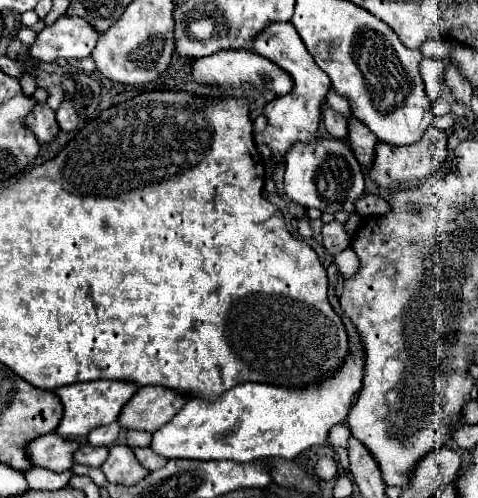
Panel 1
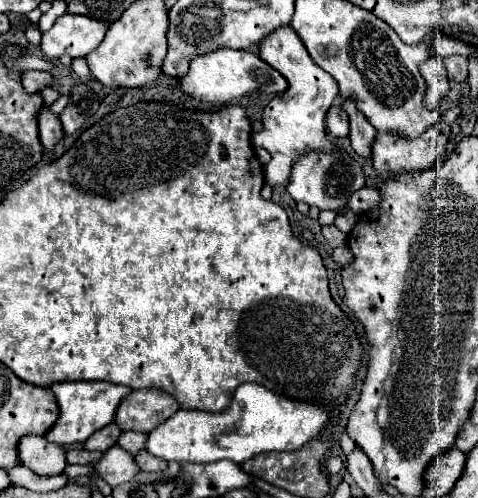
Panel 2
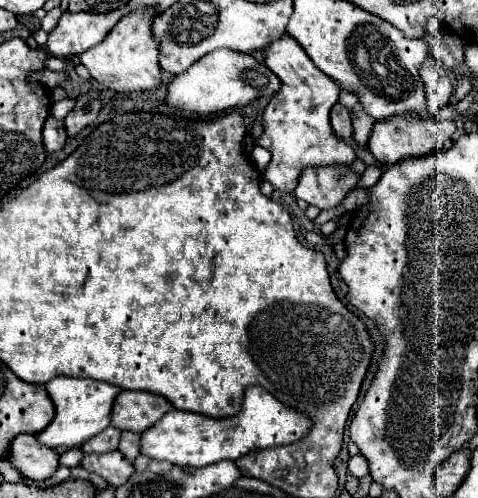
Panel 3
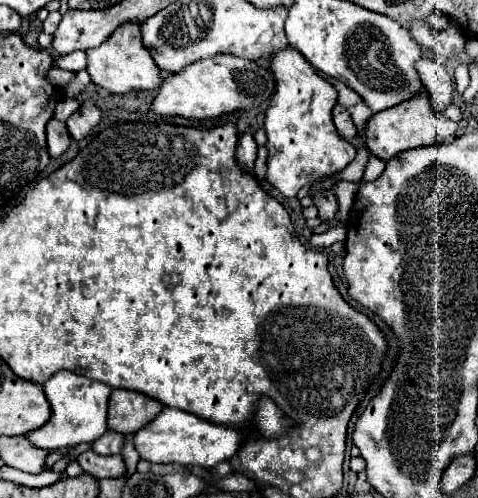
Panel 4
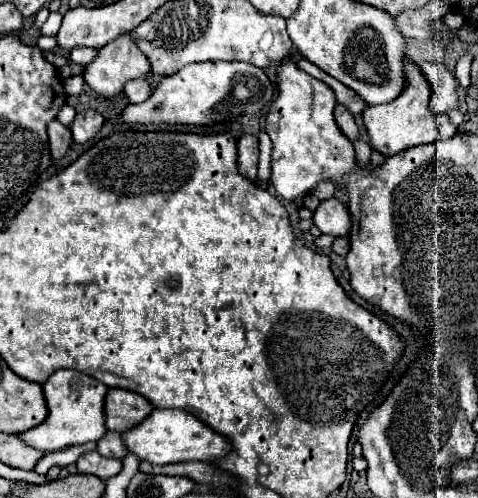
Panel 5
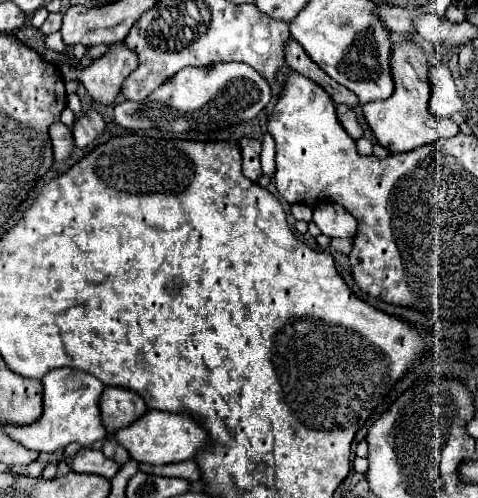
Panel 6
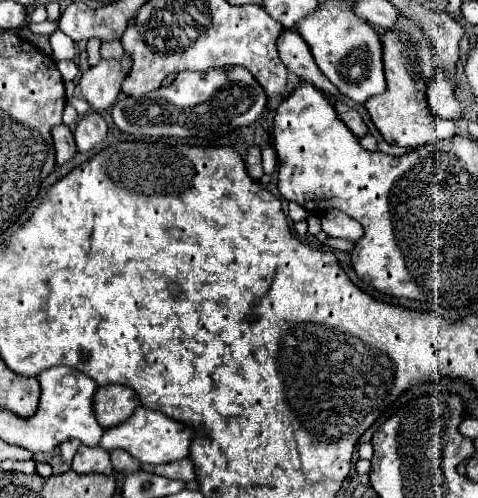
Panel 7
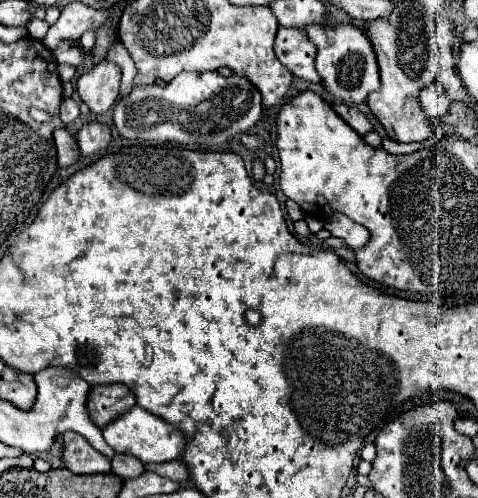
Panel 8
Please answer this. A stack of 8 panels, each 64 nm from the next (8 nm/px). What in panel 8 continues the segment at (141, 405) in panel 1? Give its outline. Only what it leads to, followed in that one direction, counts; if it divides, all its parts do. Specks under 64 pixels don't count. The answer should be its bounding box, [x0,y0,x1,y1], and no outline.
[86,384,136,426]

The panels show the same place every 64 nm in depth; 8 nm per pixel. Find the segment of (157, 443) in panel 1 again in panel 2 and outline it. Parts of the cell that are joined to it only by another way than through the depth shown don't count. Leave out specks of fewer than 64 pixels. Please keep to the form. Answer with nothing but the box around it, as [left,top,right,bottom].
[146,384,330,464]

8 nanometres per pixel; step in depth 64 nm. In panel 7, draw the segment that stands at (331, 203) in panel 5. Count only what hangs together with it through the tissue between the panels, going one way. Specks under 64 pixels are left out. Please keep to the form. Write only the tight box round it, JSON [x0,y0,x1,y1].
[320,210,364,244]

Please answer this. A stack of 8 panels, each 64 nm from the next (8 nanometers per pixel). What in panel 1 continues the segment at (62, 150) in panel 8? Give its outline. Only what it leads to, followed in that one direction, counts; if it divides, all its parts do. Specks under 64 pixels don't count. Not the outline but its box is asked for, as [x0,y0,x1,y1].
[26,104,60,144]

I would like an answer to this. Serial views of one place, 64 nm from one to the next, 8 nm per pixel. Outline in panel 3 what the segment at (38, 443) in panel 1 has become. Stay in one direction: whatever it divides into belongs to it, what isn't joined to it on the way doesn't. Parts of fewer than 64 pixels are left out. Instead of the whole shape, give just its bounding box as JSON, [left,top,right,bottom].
[6,434,58,480]

